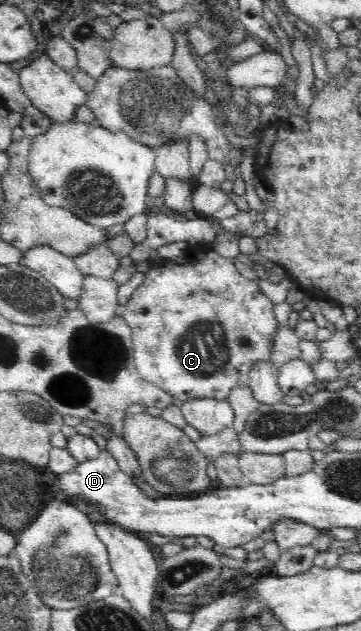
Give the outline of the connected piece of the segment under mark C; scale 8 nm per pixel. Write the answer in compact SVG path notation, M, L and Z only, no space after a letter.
M206 252L205 257L188 256L188 254L178 256L176 259L160 260L156 268L151 268L144 276L140 288L134 292L130 301L125 305L126 311L122 314L123 319L131 328L133 340L133 357L138 375L146 380L146 383L158 385L158 388L170 393L170 396L182 401L196 400L198 398L216 398L227 400L230 392L238 386L249 386L250 372L254 364L261 361L271 361L273 352L272 342L276 336L279 322L274 315L275 305L261 292L256 280L246 279L232 259L219 256L216 252Z

